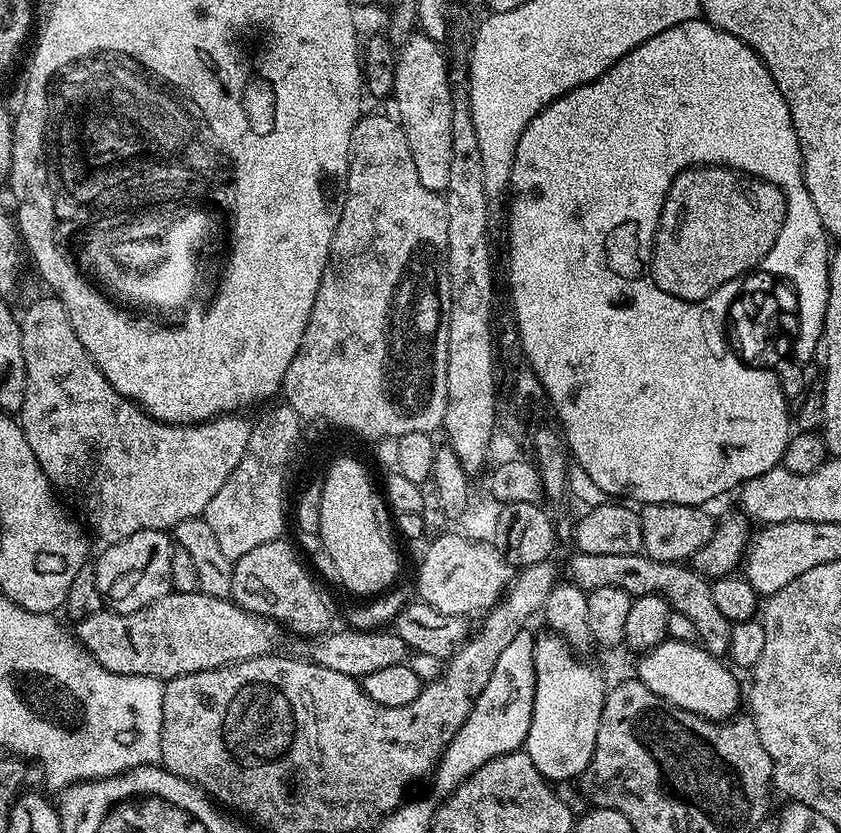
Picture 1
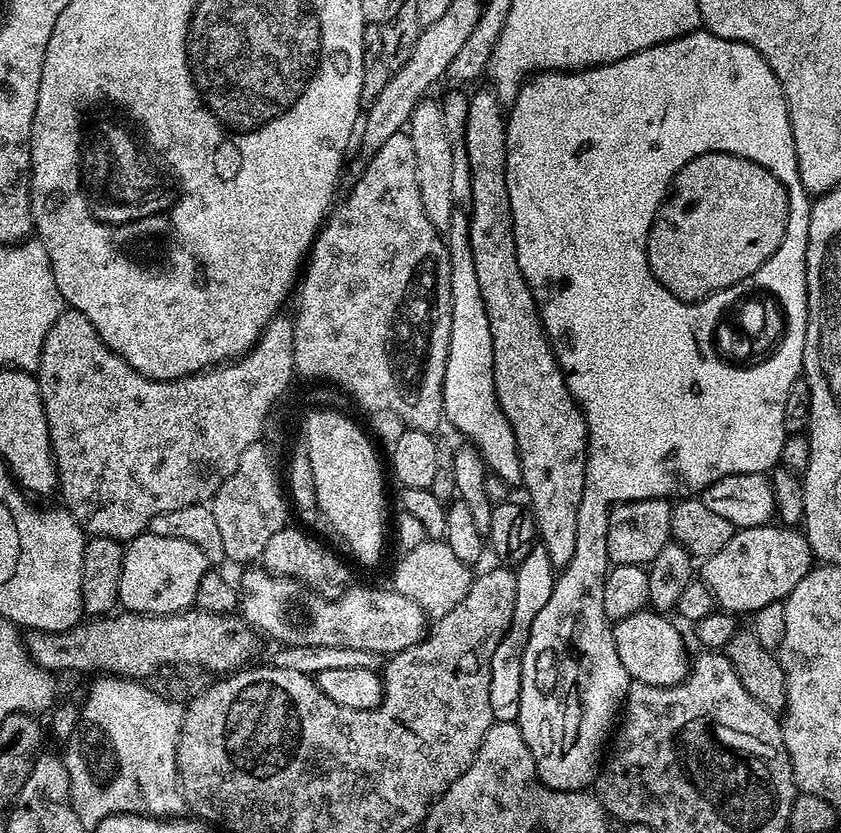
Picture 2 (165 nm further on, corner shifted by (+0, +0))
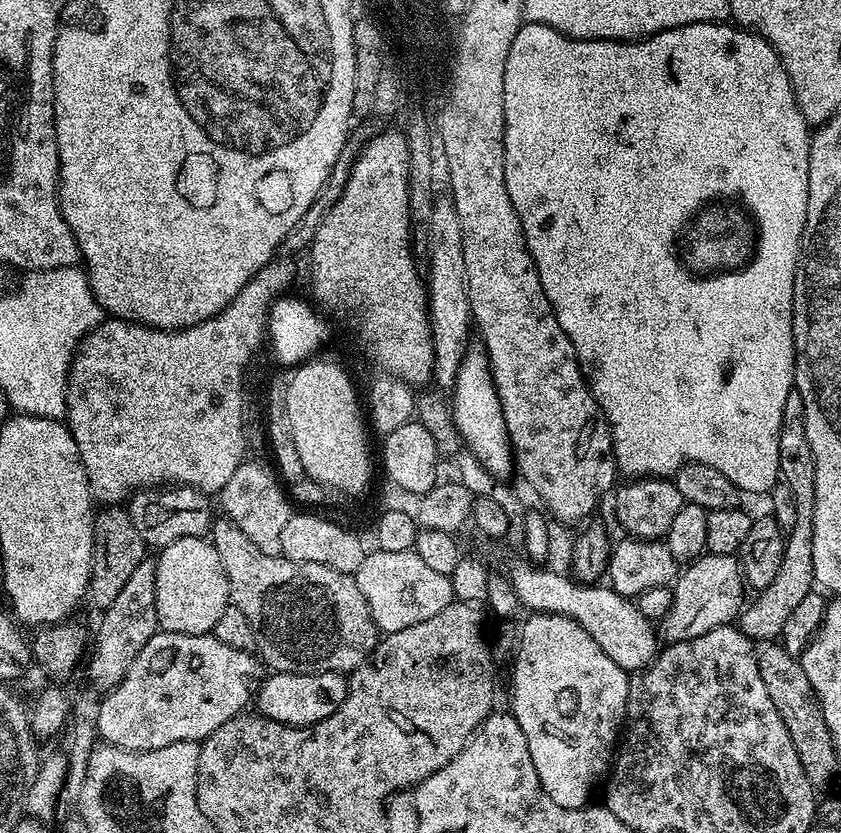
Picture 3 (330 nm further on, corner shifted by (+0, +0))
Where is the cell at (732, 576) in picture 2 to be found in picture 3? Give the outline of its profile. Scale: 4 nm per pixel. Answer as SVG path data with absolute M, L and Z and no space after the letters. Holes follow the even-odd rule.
M705 554L691 561L685 568L688 569L685 572L683 569L671 585L670 610L658 624L659 635L663 639L665 636L668 644L698 638L698 634L706 634L711 628L732 624L739 617L742 605L745 603L744 574L740 570L740 562L735 555Z

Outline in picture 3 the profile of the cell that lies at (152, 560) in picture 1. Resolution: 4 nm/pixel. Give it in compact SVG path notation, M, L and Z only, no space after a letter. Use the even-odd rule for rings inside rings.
M203 536L182 538L159 549L155 561L154 602L157 625L163 631L174 634L209 635L212 628L218 626L222 610L226 610L230 603L226 570L222 570L222 558L218 558L218 550L212 545L211 539Z

